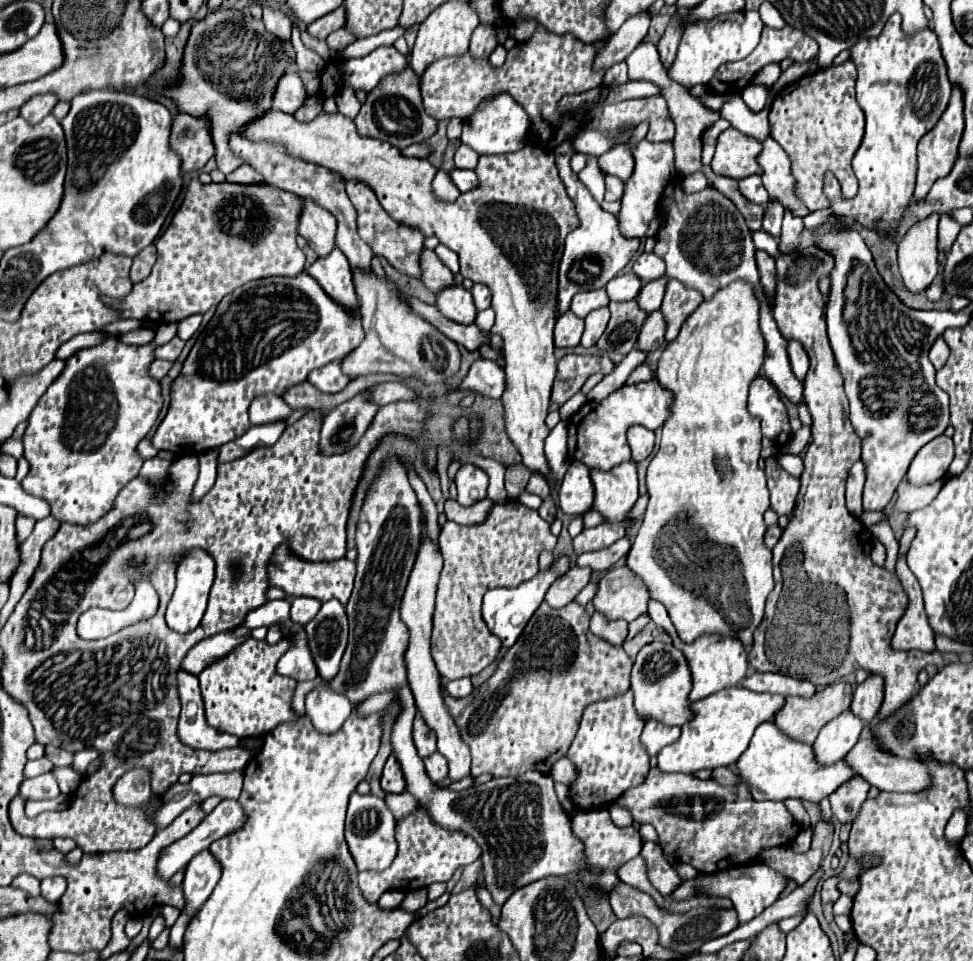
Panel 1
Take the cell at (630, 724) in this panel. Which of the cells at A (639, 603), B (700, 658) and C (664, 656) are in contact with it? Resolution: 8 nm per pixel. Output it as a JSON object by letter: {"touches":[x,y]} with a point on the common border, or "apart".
{"A":"apart","B":"apart","C":{"touches":[634,706]}}

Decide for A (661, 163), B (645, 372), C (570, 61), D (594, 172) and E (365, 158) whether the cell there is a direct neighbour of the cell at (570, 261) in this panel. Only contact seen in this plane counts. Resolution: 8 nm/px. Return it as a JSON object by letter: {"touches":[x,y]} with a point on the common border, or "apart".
{"A":{"touches":[622,232]},"B":"apart","C":{"touches":[561,143]},"D":{"touches":[588,189]},"E":{"touches":[569,232]}}

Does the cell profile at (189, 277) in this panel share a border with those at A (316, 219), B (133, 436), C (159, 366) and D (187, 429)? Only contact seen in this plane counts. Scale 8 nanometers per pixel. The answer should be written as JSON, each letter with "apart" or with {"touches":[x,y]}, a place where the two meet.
{"A":{"touches":[300,215]},"B":{"touches":[165,322]},"C":"apart","D":{"touches":[256,279]}}

